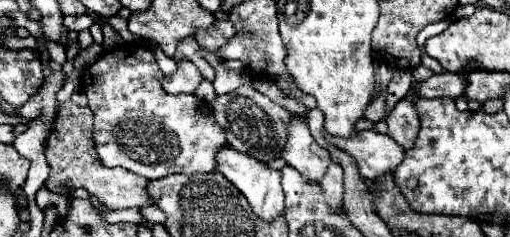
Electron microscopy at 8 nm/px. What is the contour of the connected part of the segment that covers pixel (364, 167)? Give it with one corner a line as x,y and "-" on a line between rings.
370,129
352,137
334,137
324,131
324,139
356,161
362,179
372,181
380,177
380,173
388,173
388,169
394,171
396,165
404,159
402,147
392,137

